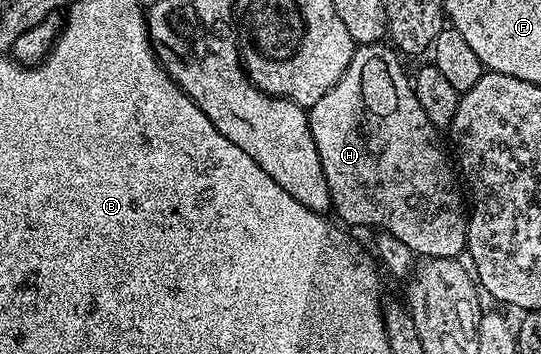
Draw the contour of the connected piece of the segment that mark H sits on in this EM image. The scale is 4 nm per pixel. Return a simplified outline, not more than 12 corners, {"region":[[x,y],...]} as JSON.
{"region":[[360,45],[310,107],[331,210],[420,259],[468,211],[400,55]]}

